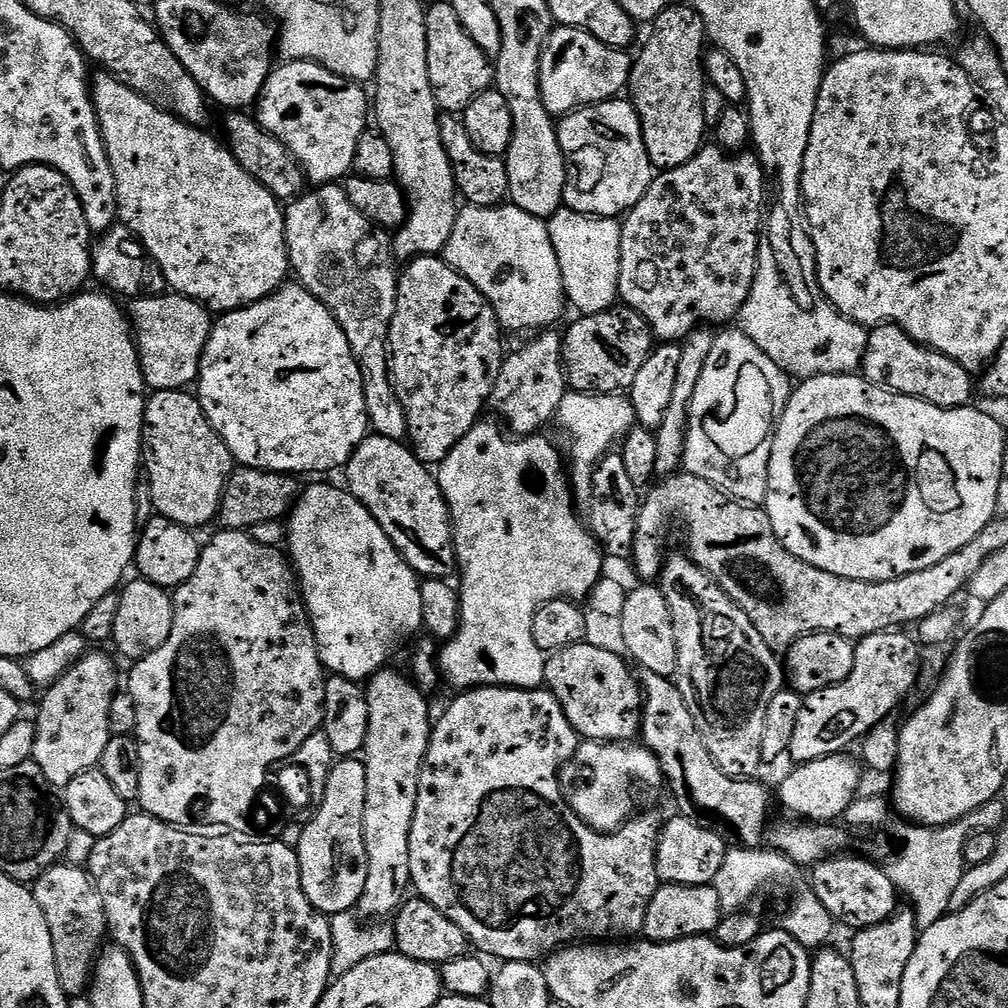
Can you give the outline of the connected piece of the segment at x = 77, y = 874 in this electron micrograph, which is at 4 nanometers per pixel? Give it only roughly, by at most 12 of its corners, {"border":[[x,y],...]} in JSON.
{"border":[[61,862],[31,885],[62,990],[89,991],[109,935],[96,883]]}

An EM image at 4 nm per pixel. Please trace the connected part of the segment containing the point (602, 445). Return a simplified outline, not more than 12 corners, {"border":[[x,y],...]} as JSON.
{"border":[[569,390],[558,424],[572,443],[570,487],[592,499],[603,456],[636,424],[624,394]]}

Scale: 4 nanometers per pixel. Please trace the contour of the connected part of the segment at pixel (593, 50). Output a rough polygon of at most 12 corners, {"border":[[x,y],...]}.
{"border":[[553,27],[540,59],[546,110],[619,97],[634,61],[581,28]]}

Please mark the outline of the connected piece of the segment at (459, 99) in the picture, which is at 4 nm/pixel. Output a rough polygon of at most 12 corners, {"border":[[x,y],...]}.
{"border":[[451,2],[426,11],[436,105],[460,114],[494,84],[494,64]]}

